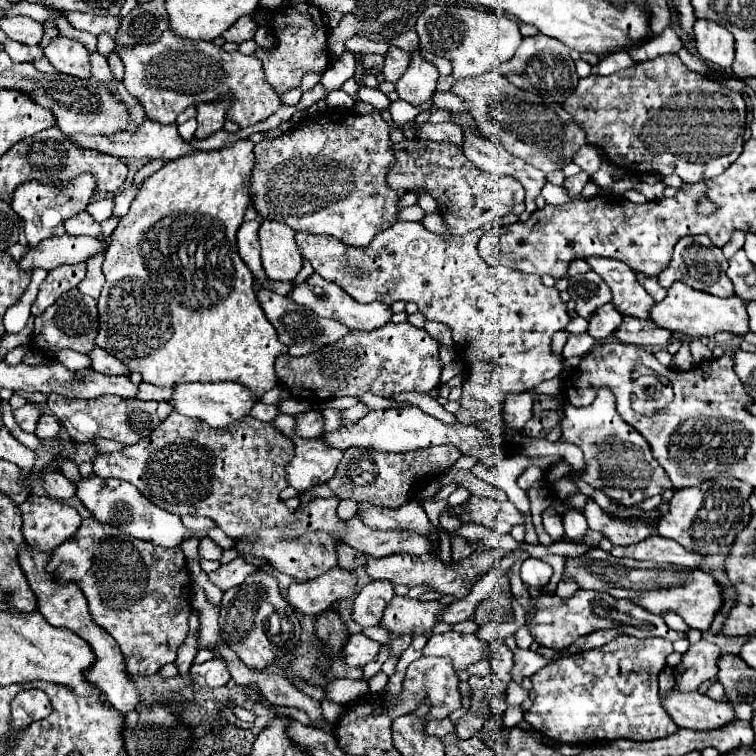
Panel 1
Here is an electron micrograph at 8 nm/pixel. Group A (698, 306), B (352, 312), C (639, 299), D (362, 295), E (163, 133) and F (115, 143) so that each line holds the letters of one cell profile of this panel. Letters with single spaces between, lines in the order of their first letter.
A
B
C
D
E F

